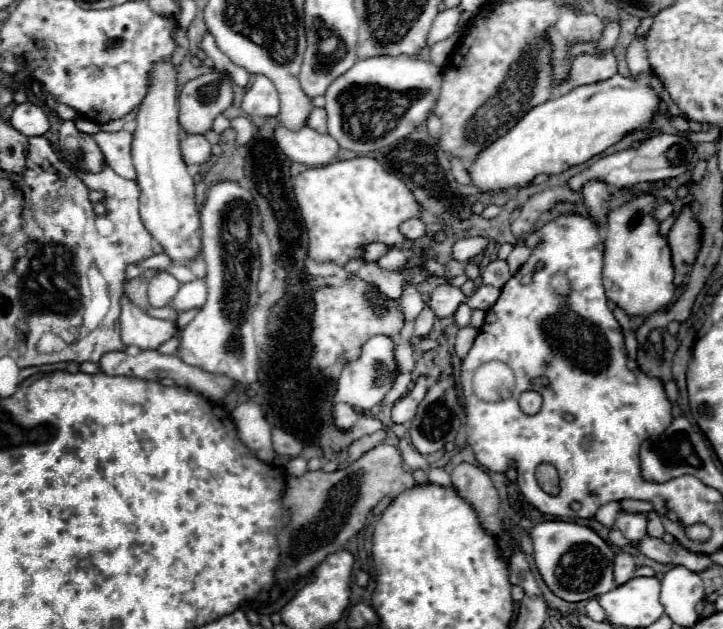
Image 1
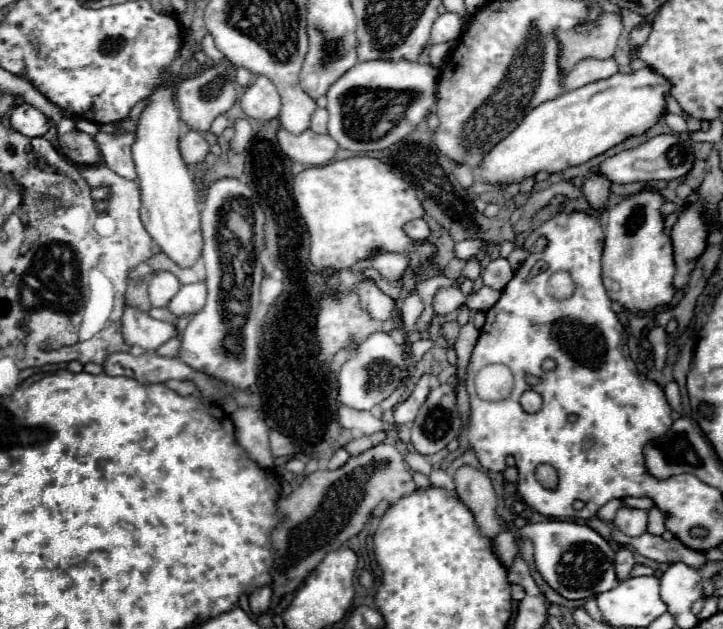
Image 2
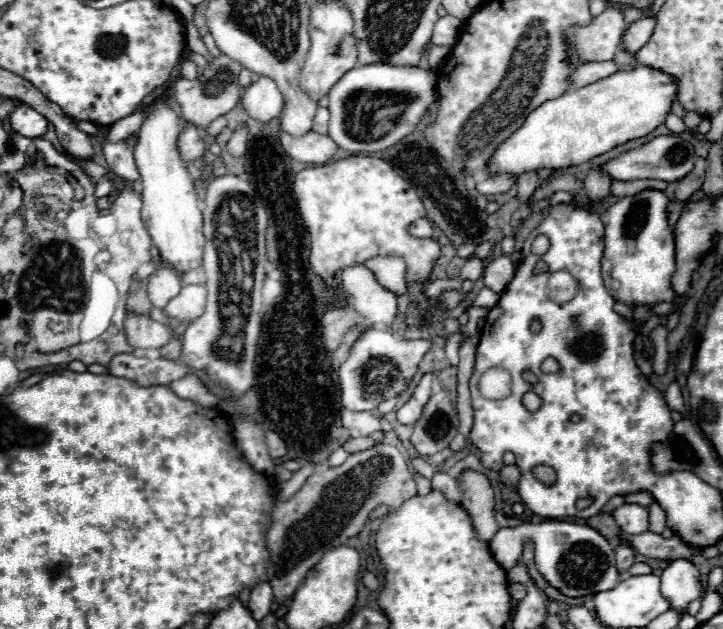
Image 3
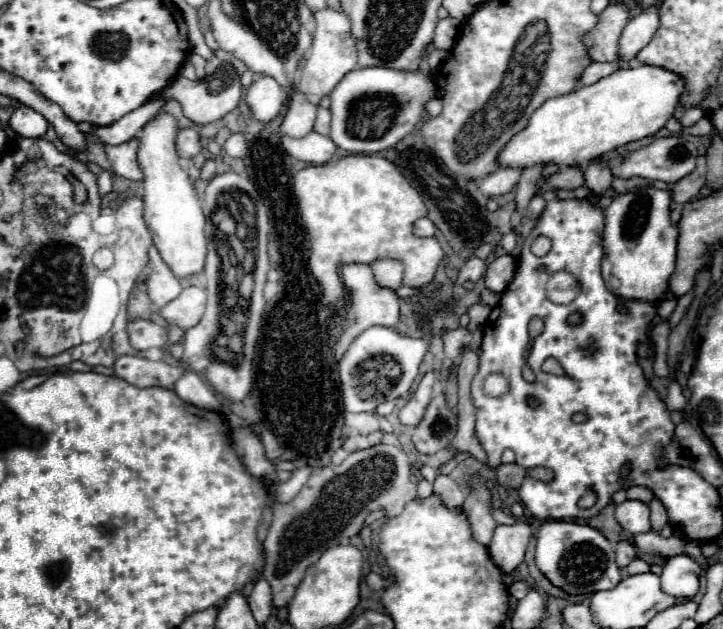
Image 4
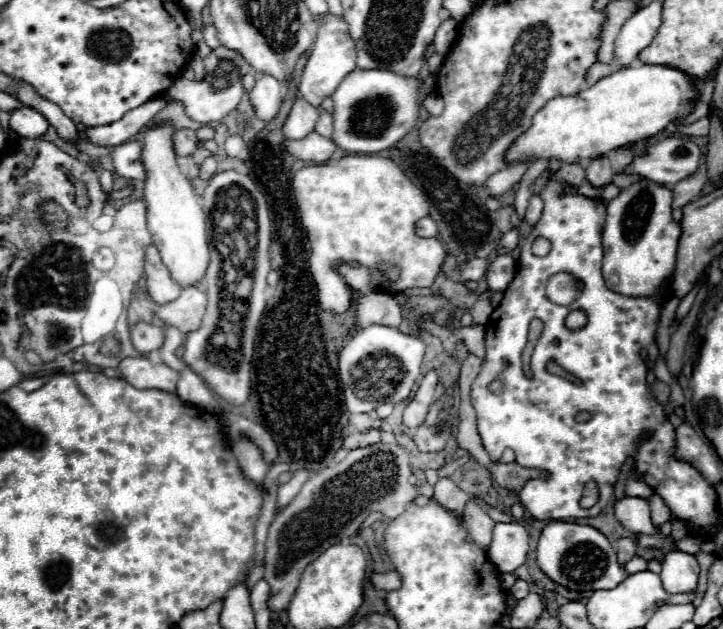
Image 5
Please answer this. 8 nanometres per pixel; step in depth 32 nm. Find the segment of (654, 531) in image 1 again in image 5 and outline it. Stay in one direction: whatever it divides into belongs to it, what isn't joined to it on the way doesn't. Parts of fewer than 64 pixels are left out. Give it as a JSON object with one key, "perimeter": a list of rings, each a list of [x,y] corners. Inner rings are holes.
{"perimeter":[[[652,494],[652,498],[650,498],[648,502],[650,502],[652,522],[654,522],[654,526],[660,526],[660,524],[672,520],[672,512],[670,512],[670,508],[666,506],[666,502],[664,502],[658,494]]]}

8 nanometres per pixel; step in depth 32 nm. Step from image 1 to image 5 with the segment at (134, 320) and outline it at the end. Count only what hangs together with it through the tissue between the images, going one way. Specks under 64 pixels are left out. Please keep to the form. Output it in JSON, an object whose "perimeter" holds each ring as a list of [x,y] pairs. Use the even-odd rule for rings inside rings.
{"perimeter":[[[138,324],[138,326],[132,326],[130,328],[130,334],[132,334],[132,342],[136,346],[138,352],[142,354],[148,354],[152,352],[154,348],[152,346],[160,346],[160,340],[162,340],[162,330],[158,326],[152,326],[152,324]]]}

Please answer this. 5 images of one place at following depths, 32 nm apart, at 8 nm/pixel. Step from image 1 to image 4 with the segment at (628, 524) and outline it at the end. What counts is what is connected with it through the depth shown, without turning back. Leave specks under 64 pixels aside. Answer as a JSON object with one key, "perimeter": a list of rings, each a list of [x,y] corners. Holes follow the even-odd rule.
{"perimeter":[[[624,500],[622,504],[616,504],[616,520],[624,530],[630,534],[642,534],[650,532],[650,510],[648,504],[636,502],[636,500]]]}

